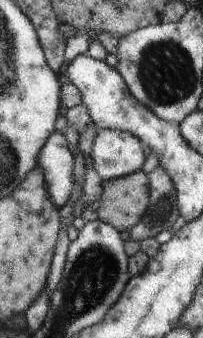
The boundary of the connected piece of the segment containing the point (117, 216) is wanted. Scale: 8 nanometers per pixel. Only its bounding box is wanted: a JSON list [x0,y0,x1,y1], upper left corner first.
[98,170,148,232]

